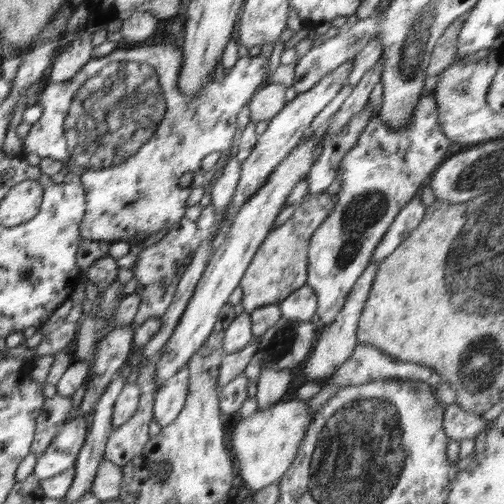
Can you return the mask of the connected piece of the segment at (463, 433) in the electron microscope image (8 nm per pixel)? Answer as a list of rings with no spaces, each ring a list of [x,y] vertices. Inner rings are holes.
[[[452,403],[446,405],[442,413],[442,428],[445,435],[452,441],[474,438],[491,423],[491,420],[485,420],[481,416],[482,414],[466,412]]]

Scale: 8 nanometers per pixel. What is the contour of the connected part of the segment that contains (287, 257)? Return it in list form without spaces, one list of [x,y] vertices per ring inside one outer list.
[[[322,191],[315,195],[297,204],[292,217],[272,229],[256,251],[239,284],[243,290],[241,303],[244,313],[254,312],[266,305],[278,305],[292,292],[307,284],[308,243],[334,209],[335,194]]]

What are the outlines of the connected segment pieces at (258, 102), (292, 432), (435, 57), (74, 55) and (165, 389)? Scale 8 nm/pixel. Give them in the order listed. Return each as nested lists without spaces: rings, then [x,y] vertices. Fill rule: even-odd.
[[[270,83],[258,90],[249,102],[250,121],[258,125],[262,121],[273,120],[275,114],[287,103],[286,90],[282,84]]]
[[[292,399],[280,401],[265,410],[257,410],[250,417],[231,420],[227,430],[230,454],[236,454],[236,474],[253,491],[278,482],[297,455],[300,443],[312,422],[309,402]]]
[[[464,14],[454,22],[451,22],[442,33],[442,36],[440,36],[438,42],[436,42],[428,67],[426,67],[426,76],[428,78],[440,75],[454,62],[456,58],[456,44],[466,19],[467,14]]]
[[[90,33],[78,34],[58,54],[55,64],[52,64],[52,68],[50,68],[48,83],[58,84],[70,80],[76,72],[79,72],[92,59],[94,48]]]
[[[188,367],[181,368],[157,388],[153,402],[153,420],[168,426],[185,406],[189,387]]]

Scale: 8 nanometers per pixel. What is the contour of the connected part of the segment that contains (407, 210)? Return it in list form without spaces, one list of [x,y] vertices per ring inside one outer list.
[[[419,193],[408,204],[405,204],[396,215],[390,228],[388,228],[388,232],[385,232],[383,240],[380,241],[380,244],[373,252],[371,263],[374,261],[380,262],[389,254],[392,254],[396,247],[404,242],[405,237],[420,224],[424,213],[425,206]]]

